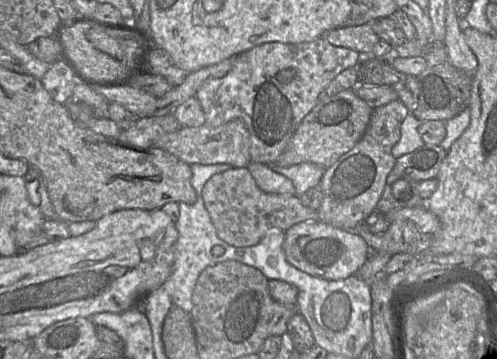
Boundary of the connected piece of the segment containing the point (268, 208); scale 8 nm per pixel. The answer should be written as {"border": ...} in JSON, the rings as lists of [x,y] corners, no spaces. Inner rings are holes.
{"border":[[[247,167],[213,175],[204,185],[202,195],[218,237],[234,247],[254,246],[271,229],[286,231],[304,221],[319,221],[318,211],[303,205],[299,196],[262,191]]]}

